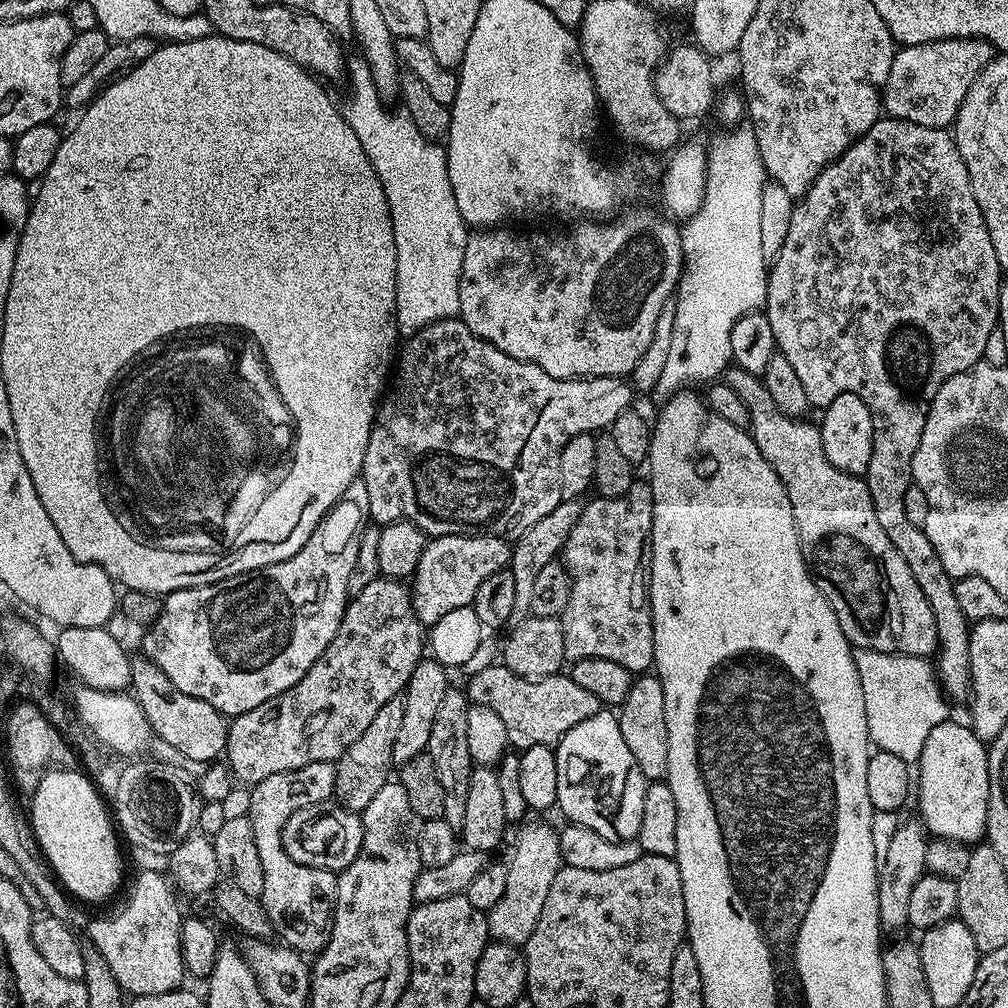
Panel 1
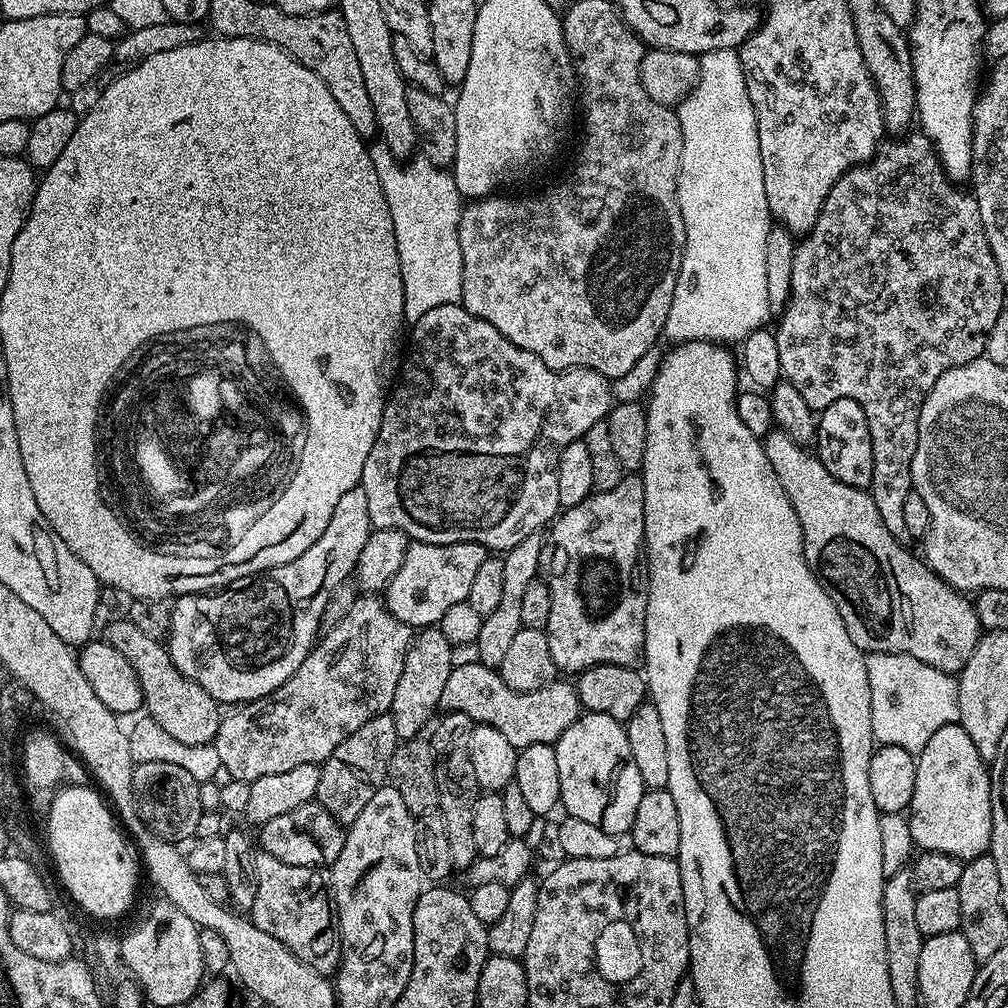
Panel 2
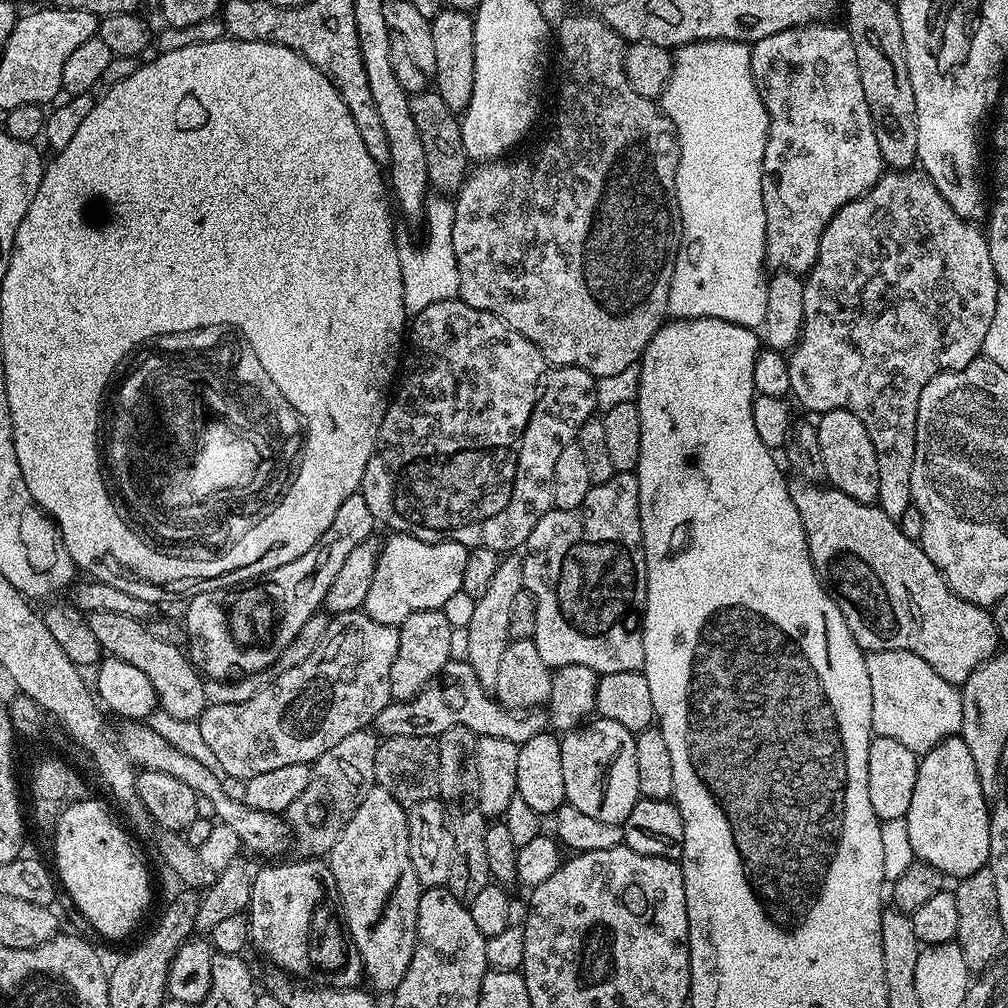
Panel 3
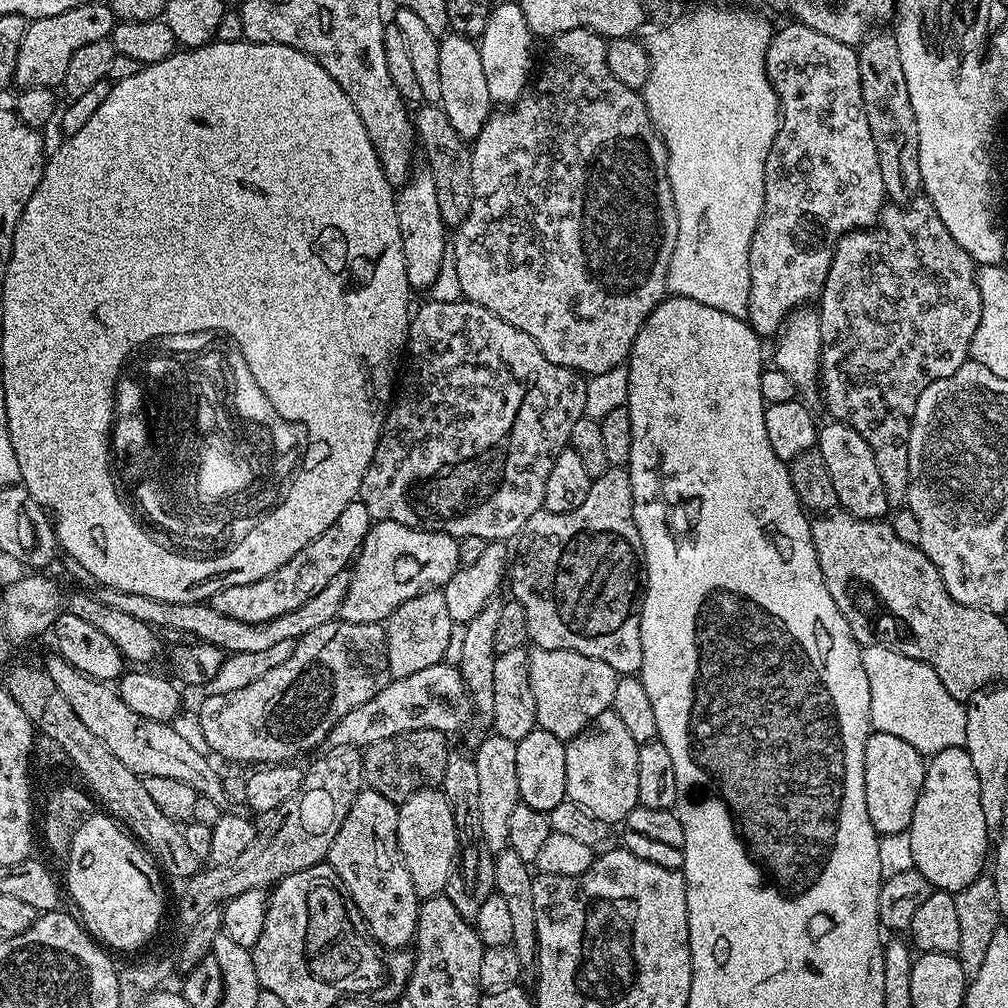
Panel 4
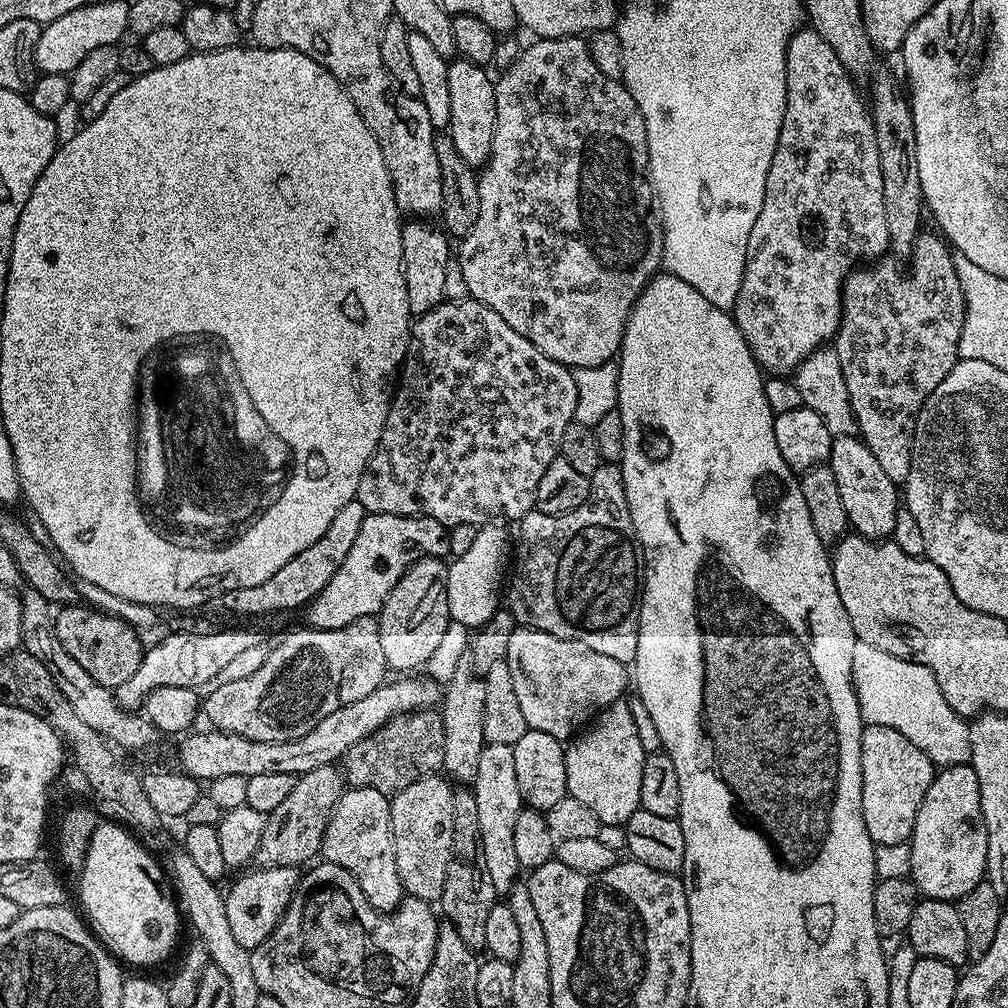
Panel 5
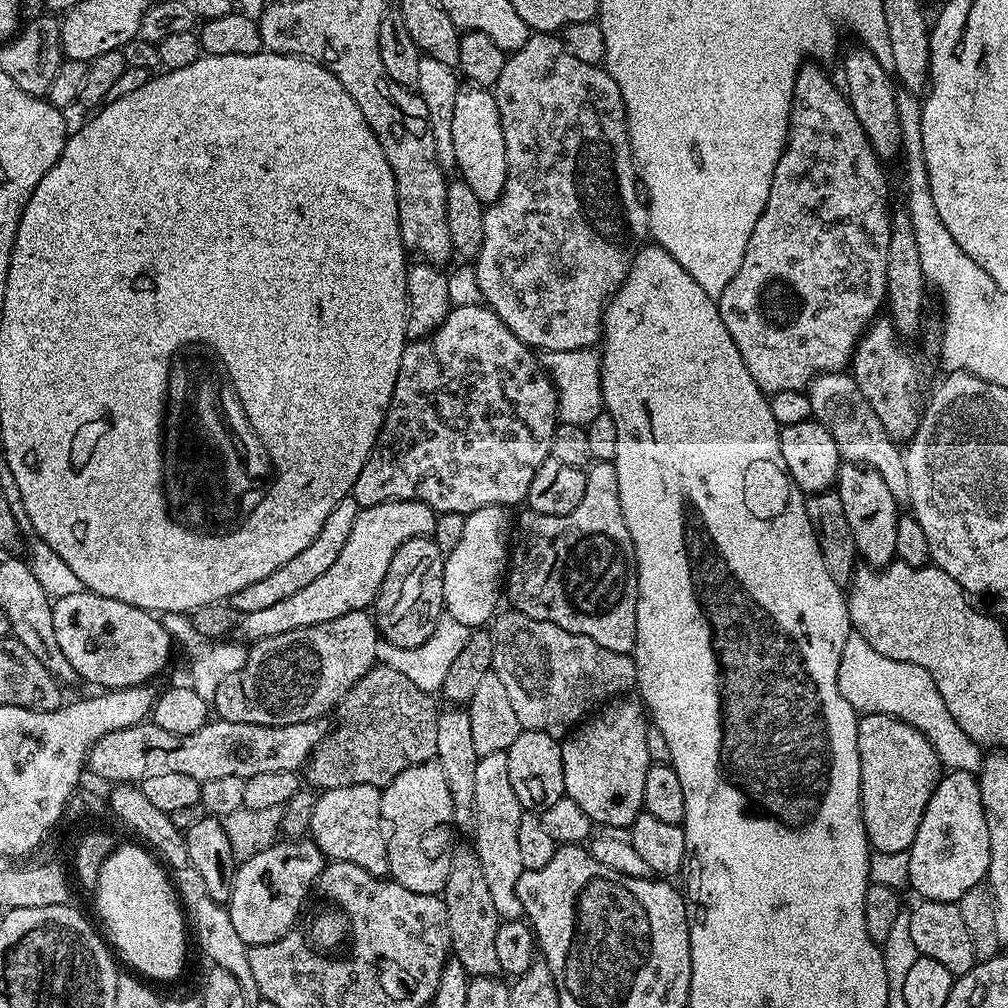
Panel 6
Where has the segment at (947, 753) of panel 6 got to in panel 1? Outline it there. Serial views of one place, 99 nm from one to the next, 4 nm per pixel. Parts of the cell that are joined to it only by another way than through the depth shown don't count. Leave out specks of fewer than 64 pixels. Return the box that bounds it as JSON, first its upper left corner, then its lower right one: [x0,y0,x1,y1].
[856,648,950,765]

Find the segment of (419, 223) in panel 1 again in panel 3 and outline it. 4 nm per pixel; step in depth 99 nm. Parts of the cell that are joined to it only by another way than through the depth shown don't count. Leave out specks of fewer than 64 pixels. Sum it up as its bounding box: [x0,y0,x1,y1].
[400,194,460,314]

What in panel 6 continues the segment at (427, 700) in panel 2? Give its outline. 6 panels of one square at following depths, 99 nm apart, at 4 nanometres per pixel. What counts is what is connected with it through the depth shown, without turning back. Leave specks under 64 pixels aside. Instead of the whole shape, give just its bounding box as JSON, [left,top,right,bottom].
[374,536,444,648]

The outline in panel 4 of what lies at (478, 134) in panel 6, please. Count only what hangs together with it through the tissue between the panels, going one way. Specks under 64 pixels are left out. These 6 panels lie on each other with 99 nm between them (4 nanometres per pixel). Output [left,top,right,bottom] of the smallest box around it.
[438,34,494,141]

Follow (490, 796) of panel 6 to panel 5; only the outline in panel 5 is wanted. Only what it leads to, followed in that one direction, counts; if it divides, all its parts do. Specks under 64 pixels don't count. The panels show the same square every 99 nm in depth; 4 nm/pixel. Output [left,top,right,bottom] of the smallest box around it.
[474,744,522,894]

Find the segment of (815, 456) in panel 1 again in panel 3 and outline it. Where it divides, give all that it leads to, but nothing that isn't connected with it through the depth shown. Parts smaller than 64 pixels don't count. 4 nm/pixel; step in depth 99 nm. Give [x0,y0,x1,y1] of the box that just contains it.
[789,478,1001,686]

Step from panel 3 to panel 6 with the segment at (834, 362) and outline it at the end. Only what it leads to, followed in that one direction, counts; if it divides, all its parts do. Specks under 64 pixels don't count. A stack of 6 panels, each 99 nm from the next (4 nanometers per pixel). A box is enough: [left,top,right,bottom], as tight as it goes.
[850,319,926,442]

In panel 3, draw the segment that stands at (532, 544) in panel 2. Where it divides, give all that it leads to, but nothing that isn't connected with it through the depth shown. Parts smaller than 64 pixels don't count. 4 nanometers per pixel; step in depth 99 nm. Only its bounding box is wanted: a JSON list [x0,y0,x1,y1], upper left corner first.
[466,554,524,690]

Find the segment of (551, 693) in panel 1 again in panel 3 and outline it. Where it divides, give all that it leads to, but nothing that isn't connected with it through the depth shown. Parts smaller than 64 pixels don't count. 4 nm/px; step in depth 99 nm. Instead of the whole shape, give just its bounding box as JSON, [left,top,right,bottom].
[374,660,546,745]

